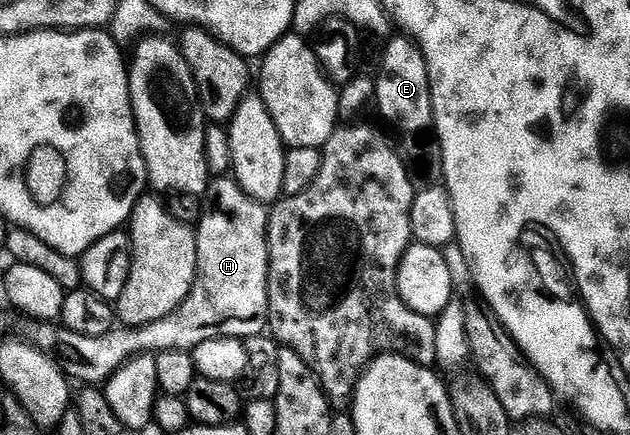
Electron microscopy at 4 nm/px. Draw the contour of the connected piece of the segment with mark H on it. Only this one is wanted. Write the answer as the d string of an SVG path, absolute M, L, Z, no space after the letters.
M219 175L208 184L205 194L207 206L203 209L203 218L197 224L197 267L195 282L189 295L165 319L138 327L112 327L105 335L86 337L77 335L77 331L64 329L59 323L43 323L38 326L34 340L44 352L50 353L59 363L59 368L72 382L103 383L123 364L127 358L146 351L164 349L196 349L203 341L214 337L238 337L246 339L260 336L268 328L269 311L269 251L267 250L267 219L269 209L262 201L249 196L235 182L234 176Z

